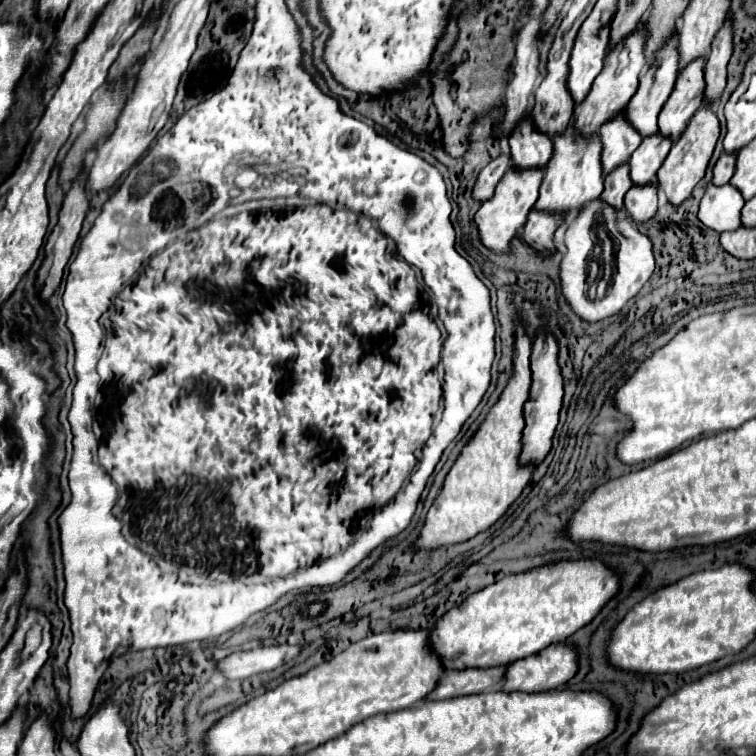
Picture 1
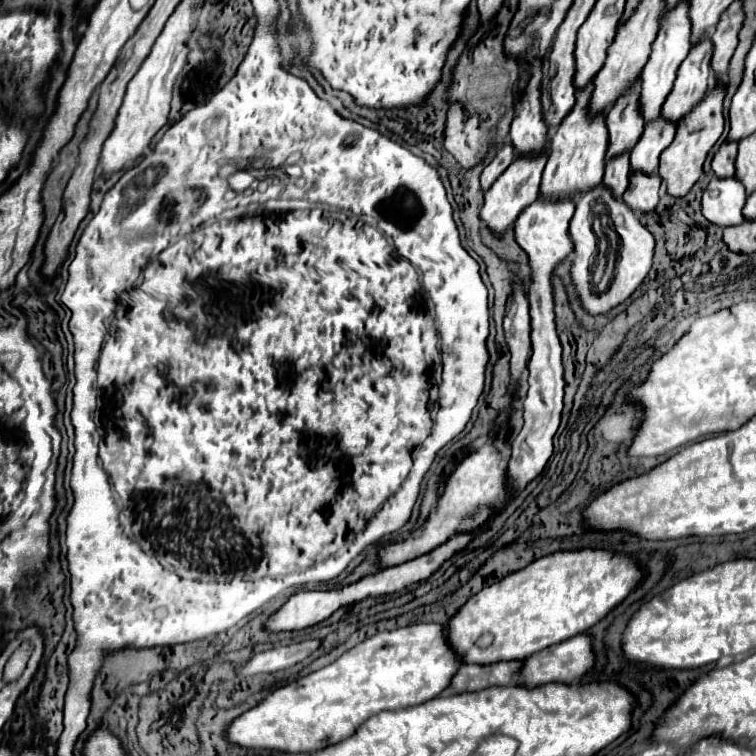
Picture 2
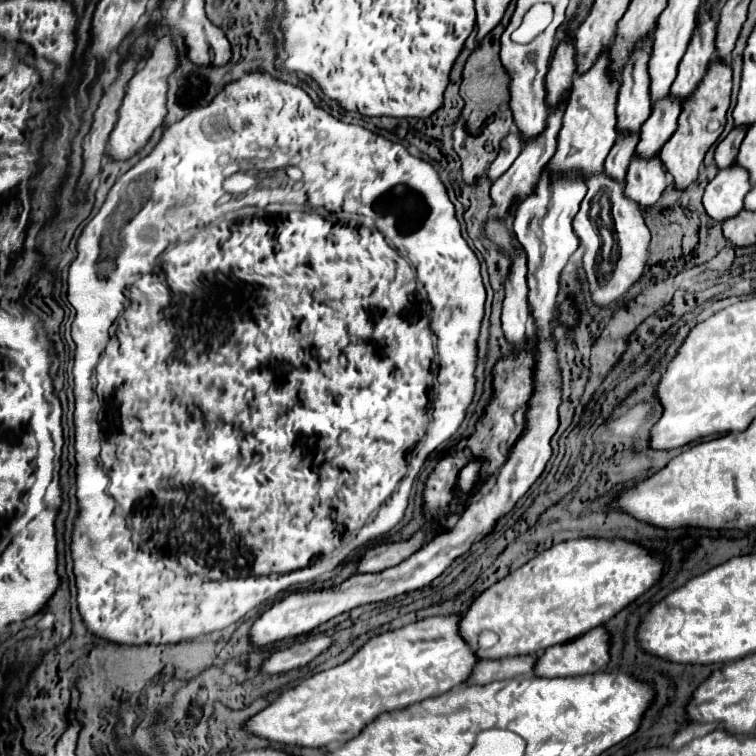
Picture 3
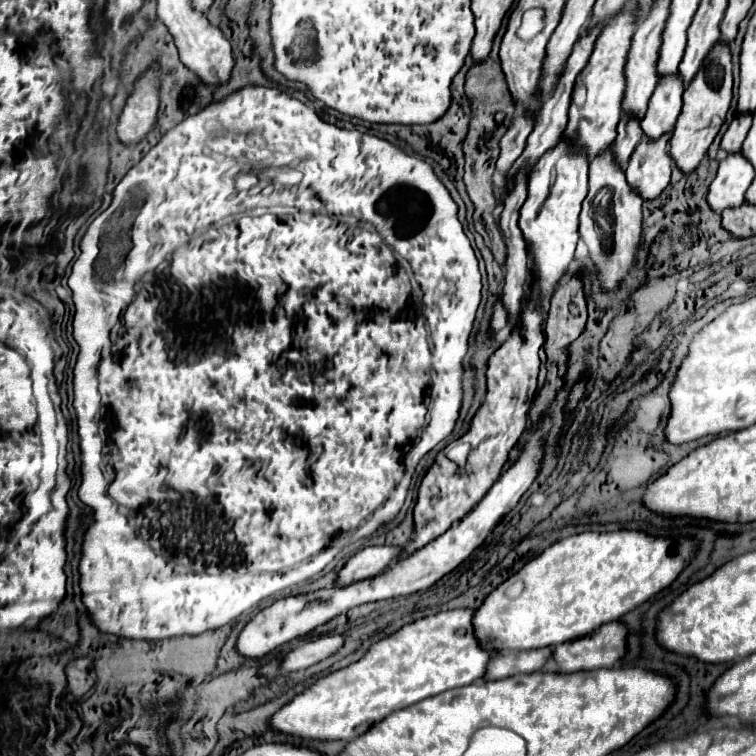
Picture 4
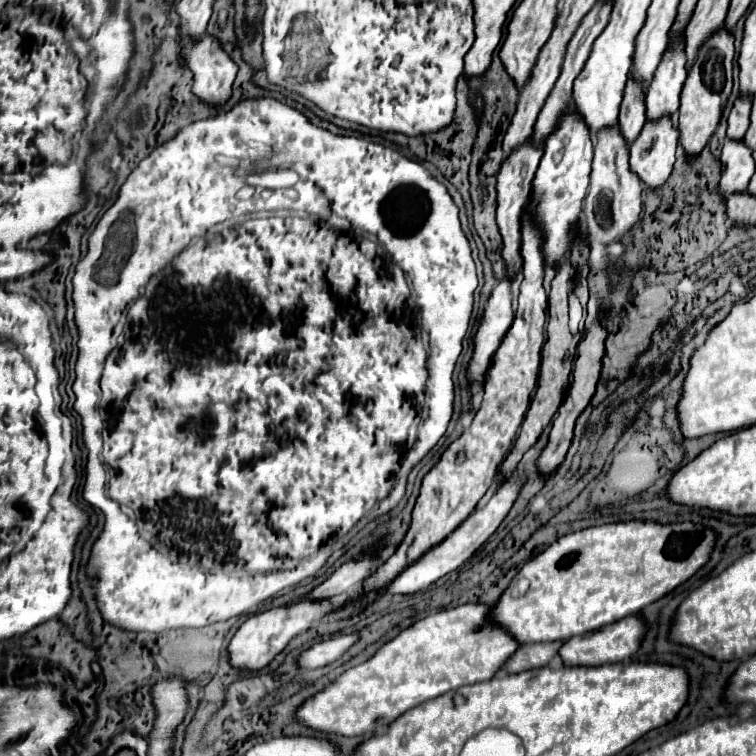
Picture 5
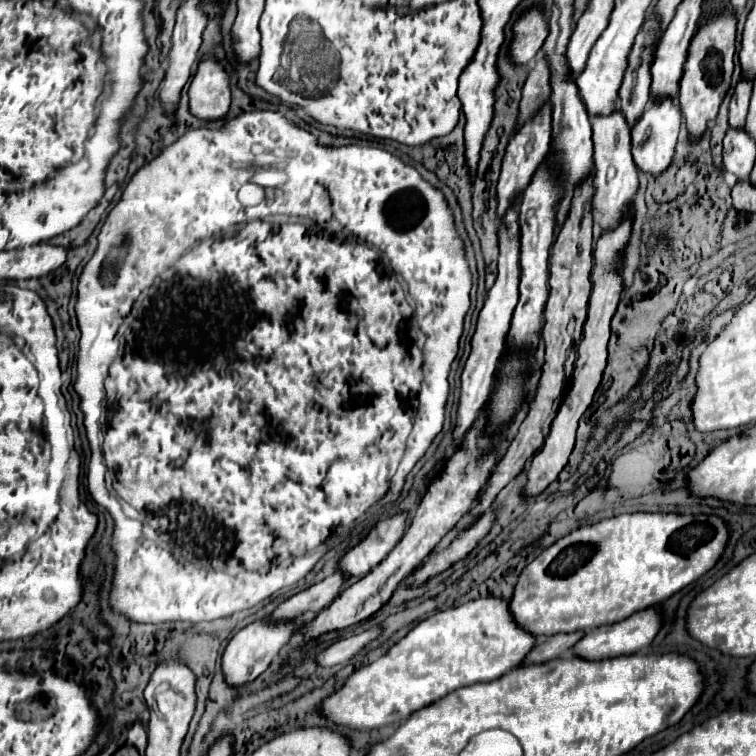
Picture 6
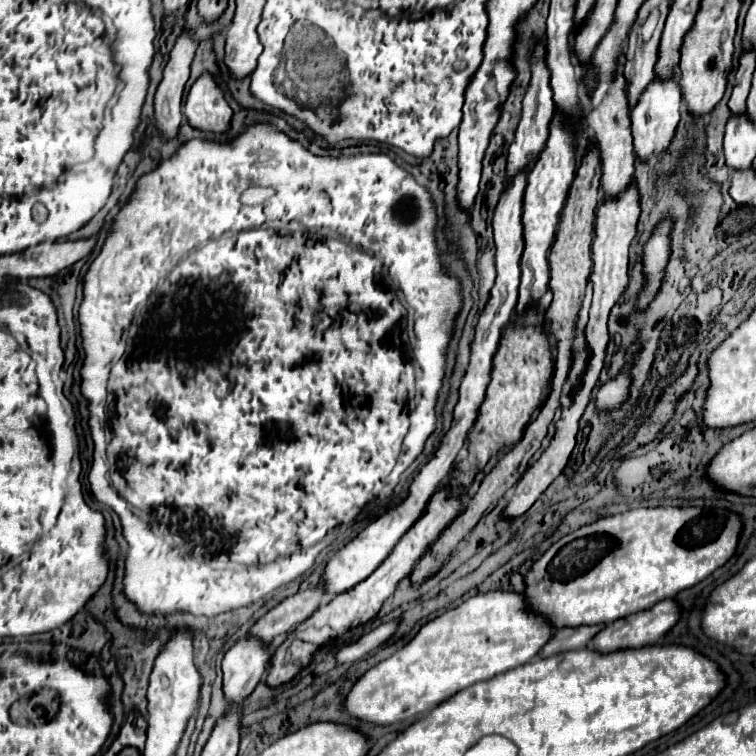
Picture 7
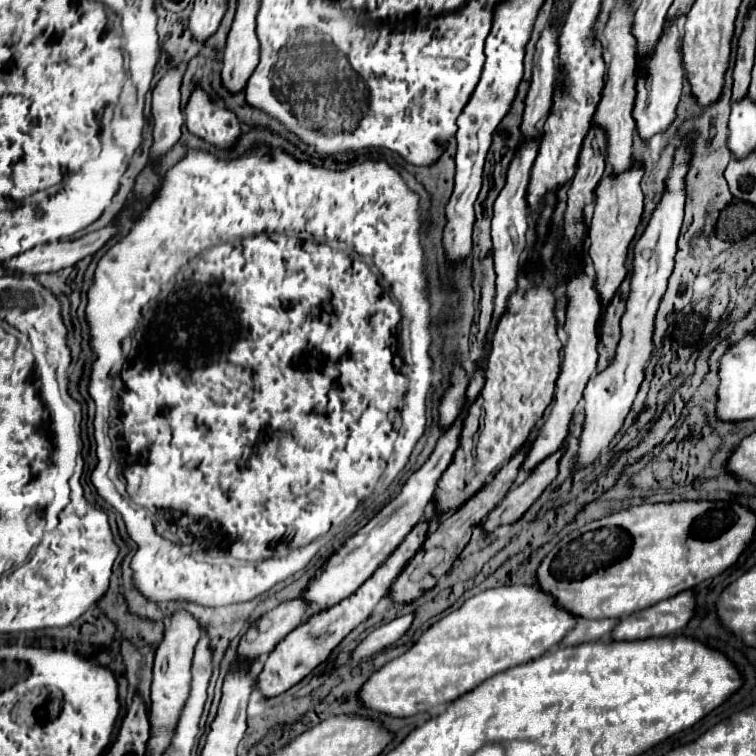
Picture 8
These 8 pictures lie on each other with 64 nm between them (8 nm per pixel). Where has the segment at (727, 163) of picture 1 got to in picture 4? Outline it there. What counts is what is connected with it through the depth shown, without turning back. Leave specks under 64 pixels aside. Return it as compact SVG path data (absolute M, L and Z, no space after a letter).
M738 112L722 138L722 148L726 152L738 152L746 134L748 134L750 124L752 124L752 116L748 112Z

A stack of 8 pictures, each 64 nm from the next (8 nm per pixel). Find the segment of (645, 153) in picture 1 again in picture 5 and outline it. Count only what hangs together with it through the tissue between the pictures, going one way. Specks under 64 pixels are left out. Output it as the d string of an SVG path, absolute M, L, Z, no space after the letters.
M682 32L680 34L680 52L676 52L676 56L668 56L668 52L664 50L660 68L656 68L656 76L652 78L652 88L648 88L648 92L646 92L646 118L648 120L660 118L664 114L674 116L678 112L678 106L680 106L678 98L680 98L684 80L686 80L686 56L684 56L684 32Z

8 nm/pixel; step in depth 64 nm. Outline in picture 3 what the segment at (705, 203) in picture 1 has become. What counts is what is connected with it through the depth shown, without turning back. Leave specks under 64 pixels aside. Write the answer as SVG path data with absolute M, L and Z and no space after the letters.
M734 164L732 168L720 168L716 178L706 186L704 208L708 216L722 222L730 216L736 216L744 208L744 196L750 190L748 170Z

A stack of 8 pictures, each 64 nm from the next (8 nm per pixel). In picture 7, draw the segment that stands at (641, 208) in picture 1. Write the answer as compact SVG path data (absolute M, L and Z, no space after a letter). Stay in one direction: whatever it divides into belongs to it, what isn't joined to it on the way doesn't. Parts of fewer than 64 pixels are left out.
M656 76L656 80L652 80L652 84L648 84L648 90L644 90L644 96L640 96L640 104L636 104L636 108L632 108L630 118L632 118L632 136L634 136L634 150L640 158L648 158L654 150L662 152L668 144L670 138L678 126L680 120L680 84L672 78L672 80L660 80Z

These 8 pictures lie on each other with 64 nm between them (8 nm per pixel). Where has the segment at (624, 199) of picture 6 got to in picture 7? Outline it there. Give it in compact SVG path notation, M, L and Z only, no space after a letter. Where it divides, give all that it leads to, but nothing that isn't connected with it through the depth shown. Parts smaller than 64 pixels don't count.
M622 68L616 72L616 76L610 82L608 92L604 94L602 102L586 114L586 124L590 126L590 132L594 130L596 144L602 158L602 192L604 196L622 192L634 178L634 146L632 146L632 122L630 122L630 108L628 108L628 96L624 94L624 74Z

